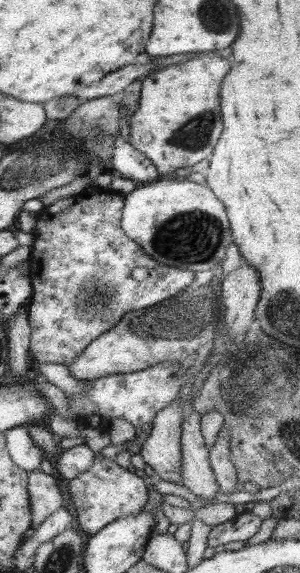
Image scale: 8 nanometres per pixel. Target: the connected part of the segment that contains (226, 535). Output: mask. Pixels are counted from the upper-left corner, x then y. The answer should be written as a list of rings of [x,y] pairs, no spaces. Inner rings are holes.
[[[244,512],[242,516],[230,520],[230,522],[214,526],[210,530],[210,538],[206,540],[206,546],[214,548],[214,550],[220,550],[220,546],[226,544],[226,542],[234,542],[234,540],[244,540],[246,542],[248,538],[252,538],[260,530],[260,526],[262,526],[260,518]]]

